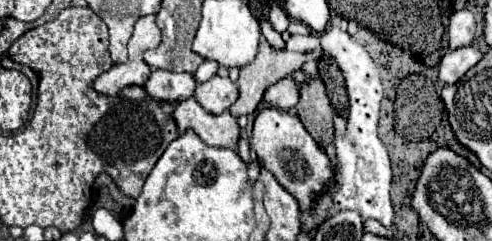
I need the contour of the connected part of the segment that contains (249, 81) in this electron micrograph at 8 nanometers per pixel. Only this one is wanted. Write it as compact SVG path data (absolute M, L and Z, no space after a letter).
M261 38L255 60L241 66L241 74L237 80L239 98L229 108L231 114L233 116L243 116L243 114L251 116L255 112L255 108L259 106L265 90L271 84L279 82L281 78L291 76L291 72L301 68L303 62L309 58L319 58L319 52L311 52L309 56L299 54L299 52L289 52L289 50L273 52L273 48L269 48L267 40Z

